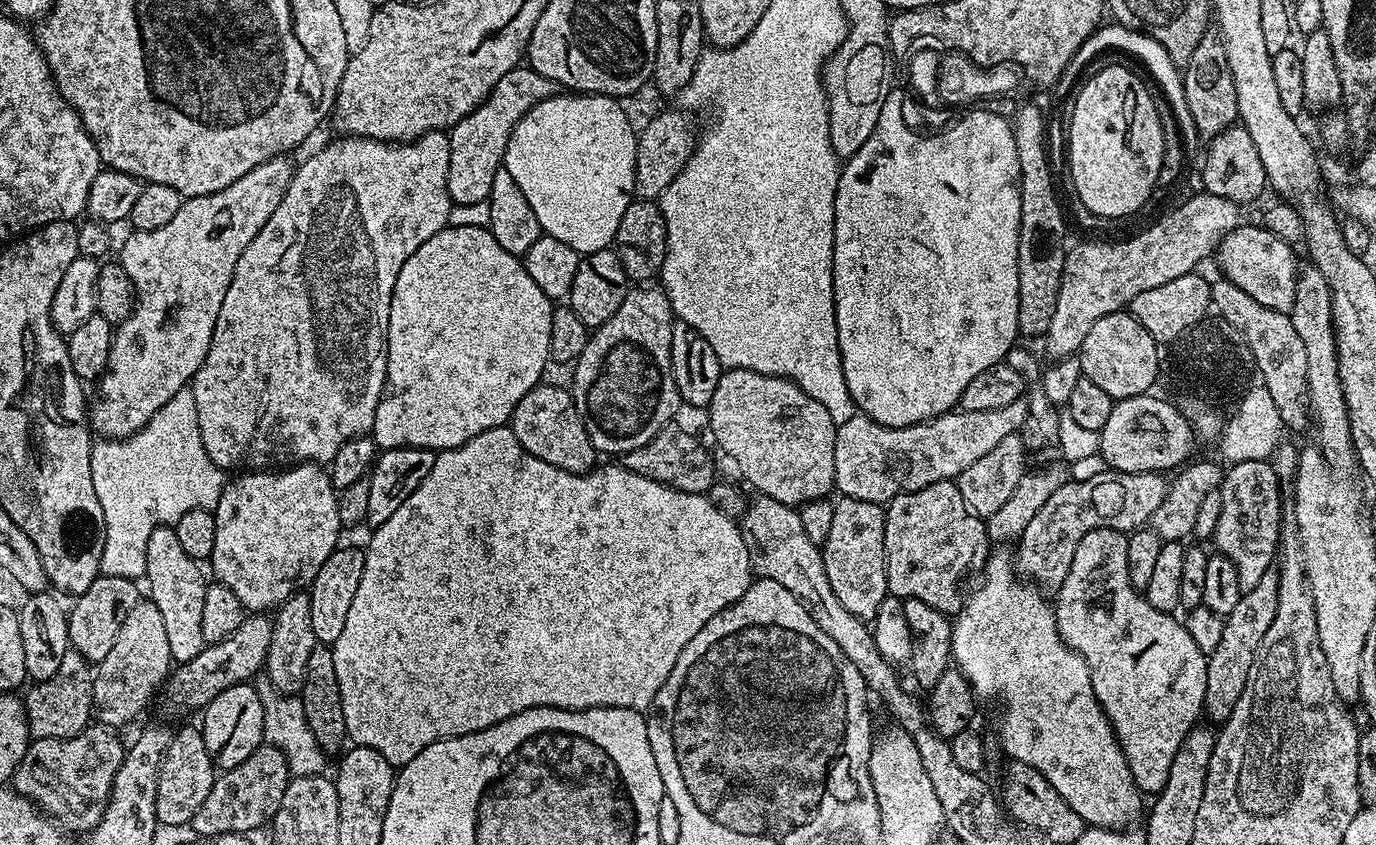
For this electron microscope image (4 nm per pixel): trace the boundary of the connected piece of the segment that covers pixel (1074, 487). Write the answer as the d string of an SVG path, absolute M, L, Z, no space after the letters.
M1105 470L1086 481L1069 479L1066 484L1057 483L1042 508L1027 523L1018 537L1017 548L1014 548L1014 567L1025 581L1031 582L1045 593L1054 594L1066 582L1066 574L1070 574L1070 562L1074 562L1074 550L1078 550L1078 542L1090 534L1090 530L1109 528L1125 534L1143 528L1151 521L1154 510L1162 506L1162 498L1166 498L1169 481L1159 472L1118 472Z

